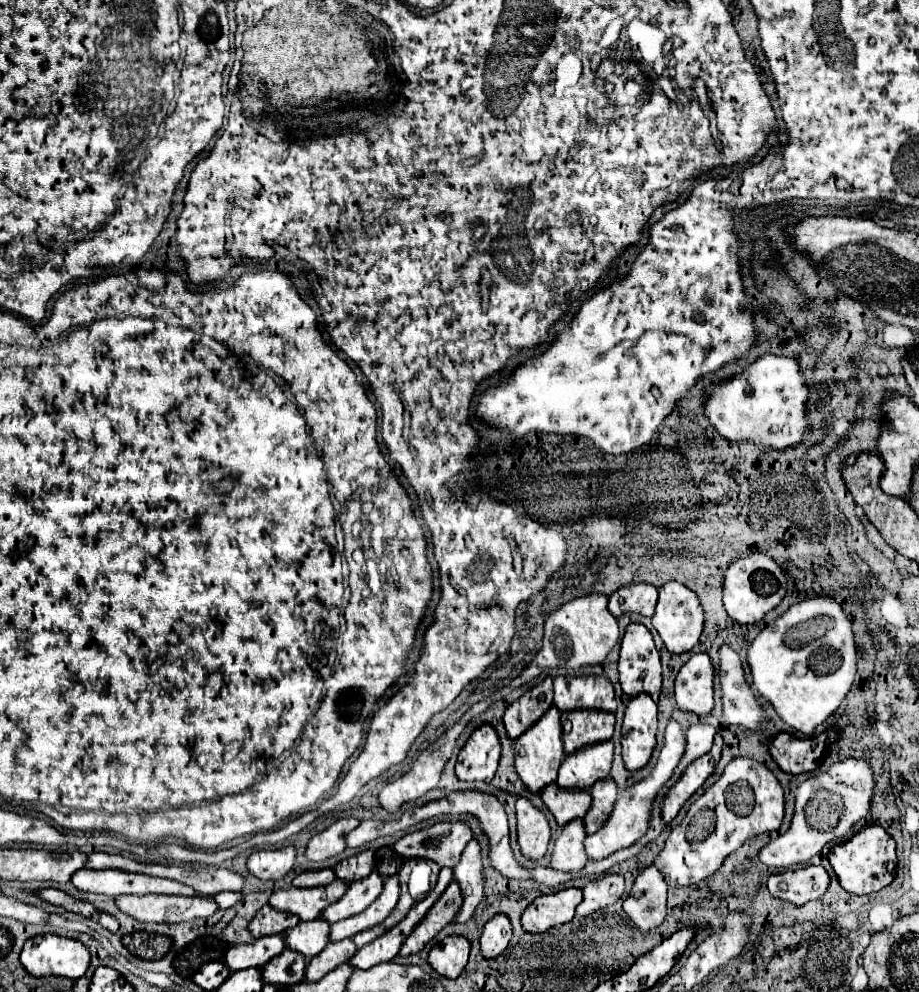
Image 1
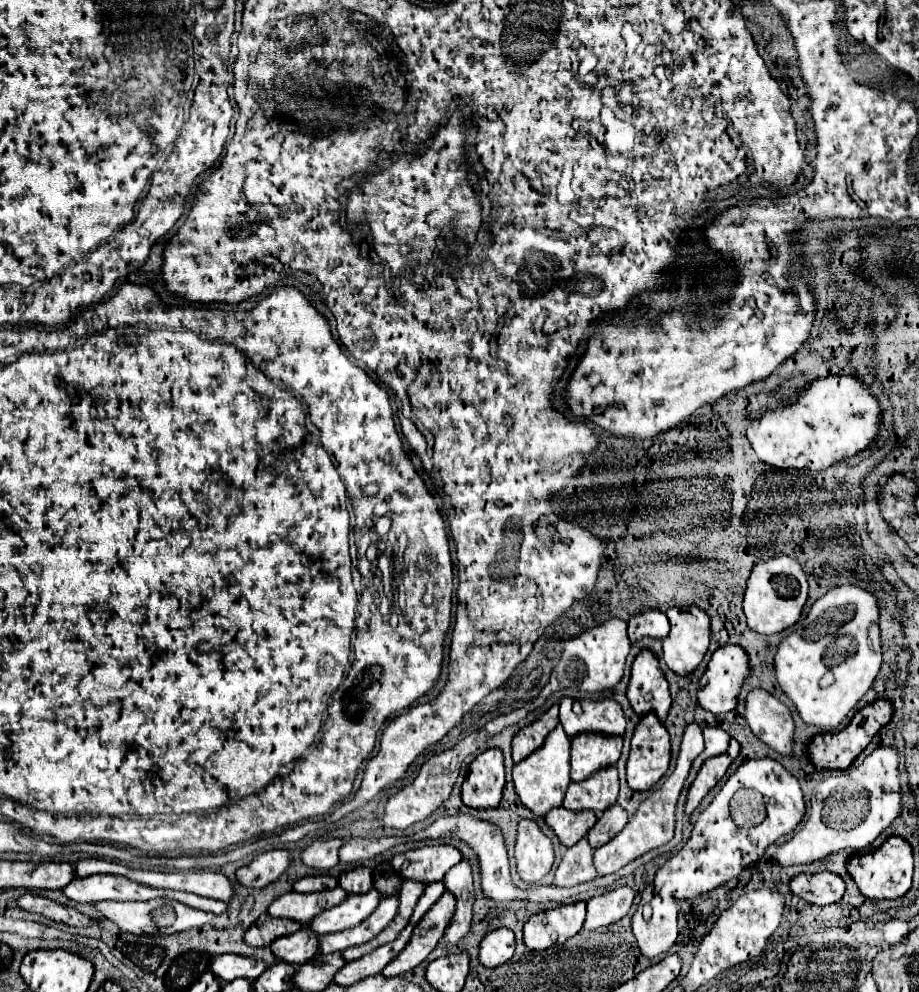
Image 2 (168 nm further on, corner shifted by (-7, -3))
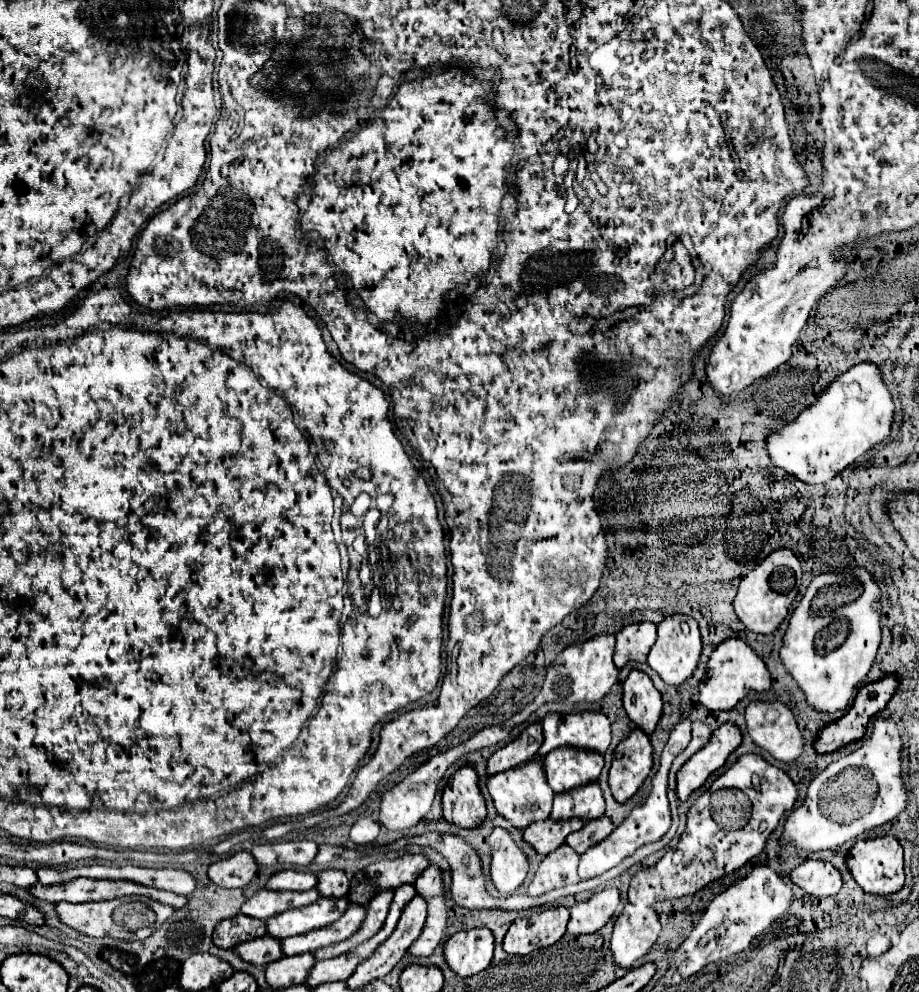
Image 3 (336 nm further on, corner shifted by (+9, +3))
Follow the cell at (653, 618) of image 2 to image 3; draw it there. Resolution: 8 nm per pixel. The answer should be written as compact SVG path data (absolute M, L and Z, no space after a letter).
M642 622L630 624L616 634L616 668L624 668L626 662L646 662L646 654L656 642L656 624Z

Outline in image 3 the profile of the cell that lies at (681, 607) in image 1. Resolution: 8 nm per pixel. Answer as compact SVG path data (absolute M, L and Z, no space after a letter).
M668 616L658 624L658 640L656 644L650 648L648 652L648 666L670 686L680 686L682 682L686 682L698 662L700 662L700 654L702 654L702 638L700 638L700 630L694 618L690 616Z

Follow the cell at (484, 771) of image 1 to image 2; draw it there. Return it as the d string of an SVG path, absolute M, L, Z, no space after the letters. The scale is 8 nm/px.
M500 748L478 754L468 766L466 780L462 784L462 800L472 808L498 806L504 788L504 758Z

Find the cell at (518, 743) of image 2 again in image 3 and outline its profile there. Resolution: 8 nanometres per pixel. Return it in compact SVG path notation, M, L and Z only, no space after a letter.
M540 722L530 724L522 732L522 736L518 736L514 742L496 750L490 756L486 774L494 776L498 772L506 772L508 768L516 768L516 766L522 766L522 764L530 762L538 754L540 744L542 744L542 724Z

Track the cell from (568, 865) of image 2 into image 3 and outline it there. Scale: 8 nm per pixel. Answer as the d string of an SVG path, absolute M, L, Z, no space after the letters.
M562 844L540 862L536 876L528 886L528 894L542 896L554 888L578 884L580 876L576 868L578 868L578 854L572 852L572 848L568 848L566 844Z

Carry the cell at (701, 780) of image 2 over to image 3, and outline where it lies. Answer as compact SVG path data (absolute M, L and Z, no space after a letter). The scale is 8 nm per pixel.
M726 722L720 728L716 728L710 736L710 742L698 750L678 772L678 798L686 800L692 790L700 788L706 778L722 768L728 760L728 756L740 746L742 732L736 724Z

